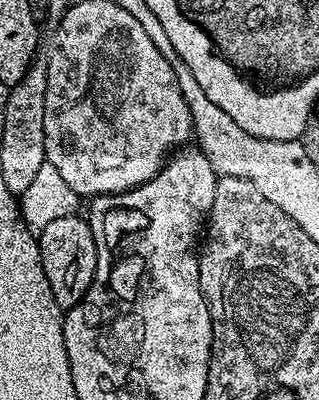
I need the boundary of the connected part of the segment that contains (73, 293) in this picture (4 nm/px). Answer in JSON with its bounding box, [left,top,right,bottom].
[38,213,96,308]

